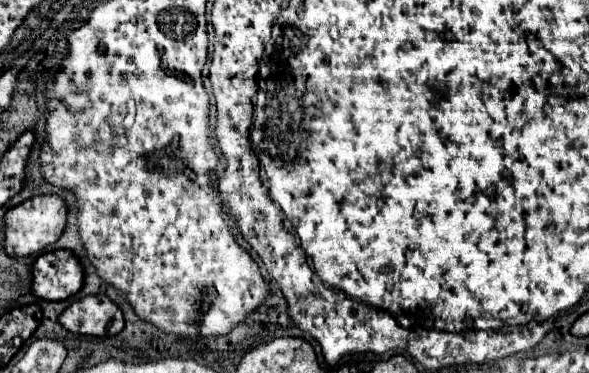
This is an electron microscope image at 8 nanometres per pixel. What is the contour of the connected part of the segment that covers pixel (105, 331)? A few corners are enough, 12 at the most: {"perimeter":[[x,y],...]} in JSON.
{"perimeter":[[106,294],[72,302],[58,322],[70,332],[114,336],[122,310]]}

